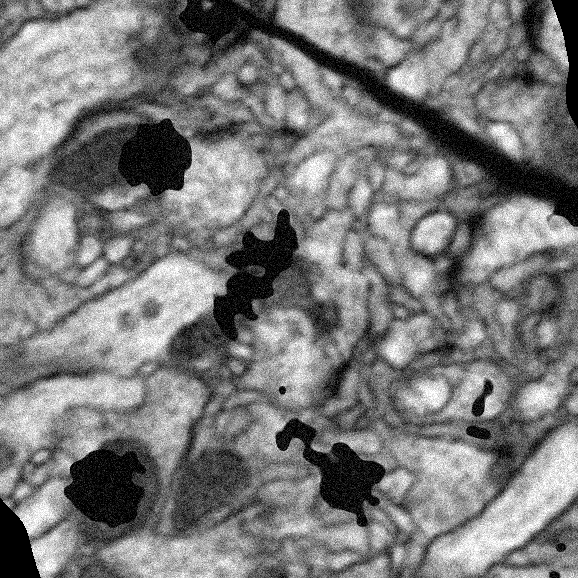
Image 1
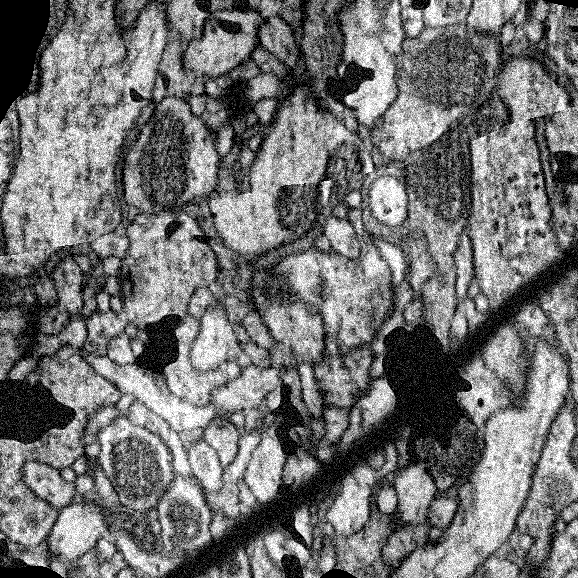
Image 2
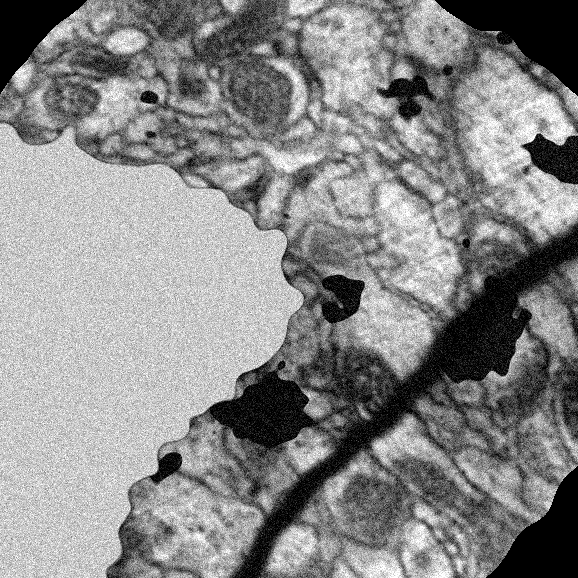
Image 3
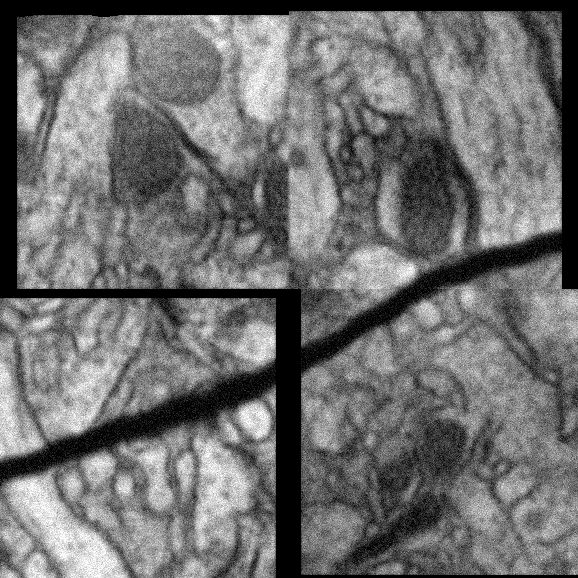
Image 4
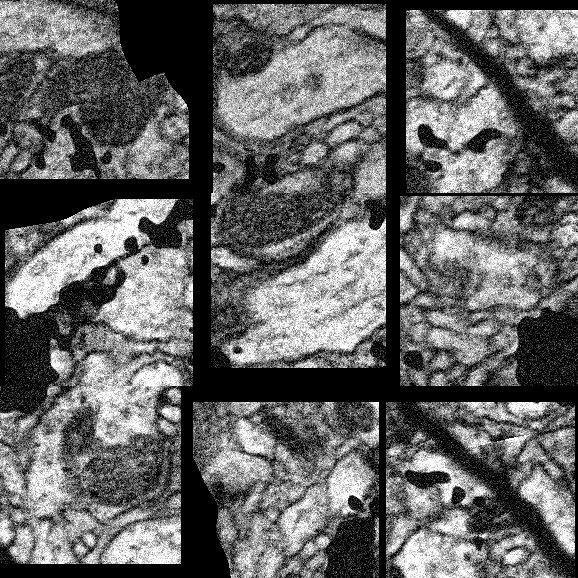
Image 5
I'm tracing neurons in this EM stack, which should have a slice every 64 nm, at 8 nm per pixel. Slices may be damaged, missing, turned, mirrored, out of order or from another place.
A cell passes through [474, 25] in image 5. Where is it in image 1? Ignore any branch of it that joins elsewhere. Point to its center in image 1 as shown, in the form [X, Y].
[320, 28]

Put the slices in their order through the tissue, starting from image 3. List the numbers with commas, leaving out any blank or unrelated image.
3, 2, 4, 1, 5

